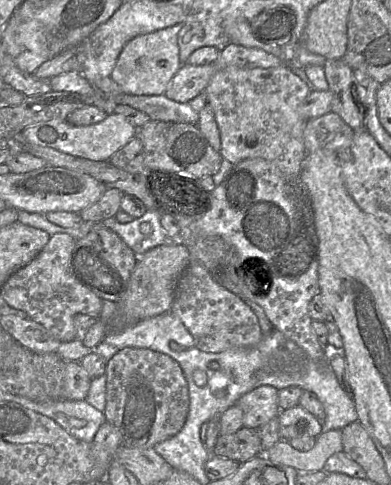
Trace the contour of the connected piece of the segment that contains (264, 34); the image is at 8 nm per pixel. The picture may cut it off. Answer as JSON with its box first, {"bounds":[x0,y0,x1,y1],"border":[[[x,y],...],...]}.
{"bounds":[251,6,296,44],"border":[[[277,6],[259,13],[251,22],[253,36],[265,44],[287,44],[296,26],[296,15],[288,6]]]}

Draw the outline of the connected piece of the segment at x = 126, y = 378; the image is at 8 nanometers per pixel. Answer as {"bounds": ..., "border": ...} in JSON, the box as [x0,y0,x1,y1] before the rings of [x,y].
{"bounds":[104,347,189,448],"border":[[[126,347],[108,361],[105,375],[104,415],[119,430],[121,446],[153,448],[181,431],[189,413],[189,391],[180,365],[171,357],[146,348]]]}

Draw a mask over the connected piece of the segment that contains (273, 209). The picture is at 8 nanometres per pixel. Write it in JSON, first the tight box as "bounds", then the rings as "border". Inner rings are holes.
{"bounds":[195,158,327,362],"border":[[[251,158],[245,159],[235,165],[233,165],[230,172],[224,178],[224,180],[215,187],[210,193],[209,208],[205,214],[195,219],[195,233],[202,236],[217,236],[229,243],[235,250],[239,264],[247,266],[247,269],[256,272],[256,276],[259,277],[261,283],[261,291],[265,298],[258,299],[254,296],[254,302],[259,304],[264,310],[268,320],[273,325],[274,329],[282,332],[287,338],[295,342],[300,348],[302,348],[306,354],[315,362],[327,362],[327,358],[324,352],[324,346],[322,346],[312,329],[312,318],[308,312],[308,305],[311,299],[319,294],[319,282],[318,282],[318,267],[319,267],[319,240],[315,227],[314,211],[311,203],[311,199],[307,193],[306,188],[300,182],[298,176],[285,176],[281,171],[270,161],[263,158]]]}

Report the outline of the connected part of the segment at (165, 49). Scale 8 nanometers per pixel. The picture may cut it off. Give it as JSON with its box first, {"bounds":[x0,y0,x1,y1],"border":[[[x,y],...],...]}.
{"bounds":[110,26,182,95],"border":[[[174,26],[136,36],[126,43],[110,75],[123,94],[163,95],[165,93],[169,82],[182,65],[177,41],[179,28],[180,26]]]}

